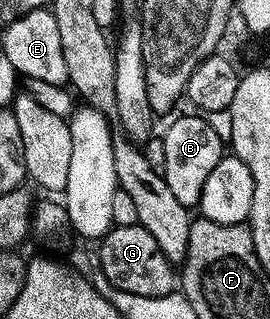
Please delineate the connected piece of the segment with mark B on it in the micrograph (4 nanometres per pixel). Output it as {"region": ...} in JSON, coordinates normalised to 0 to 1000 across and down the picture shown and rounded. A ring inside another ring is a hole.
{"region":[[[722,367],[737,370],[663,370],[622,401],[619,423],[604,433],[604,520],[596,508],[600,542],[615,555],[626,589],[641,599],[641,614],[656,614],[656,627],[670,627],[670,639],[696,652],[733,649],[759,602],[759,577],[774,577],[774,552],[789,552],[789,527],[804,527],[804,514],[819,514],[819,502],[833,492],[830,423],[822,433],[822,426],[767,386],[778,379],[770,379],[763,367]]]}

